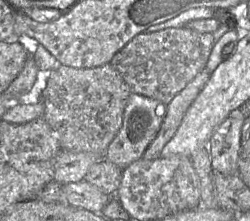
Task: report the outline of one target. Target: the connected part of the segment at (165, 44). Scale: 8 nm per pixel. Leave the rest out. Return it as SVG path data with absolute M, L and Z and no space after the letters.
M220 24L213 33L200 33L187 27L139 33L114 54L110 64L119 72L131 93L167 104L205 68L214 43L230 28Z

